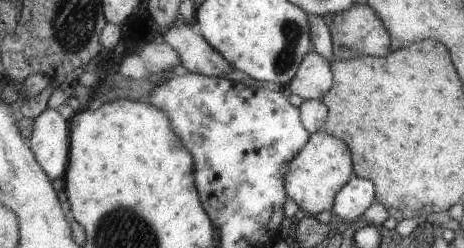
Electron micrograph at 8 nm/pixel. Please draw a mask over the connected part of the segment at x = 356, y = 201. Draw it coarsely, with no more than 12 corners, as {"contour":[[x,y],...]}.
{"contour":[[353,176],[332,210],[359,219],[375,200],[374,182]]}

